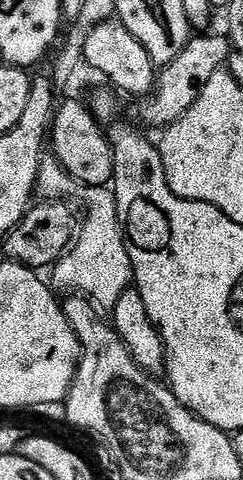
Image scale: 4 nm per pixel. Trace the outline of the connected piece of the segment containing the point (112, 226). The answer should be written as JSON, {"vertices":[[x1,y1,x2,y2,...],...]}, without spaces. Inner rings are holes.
{"vertices":[[87,186,81,192,82,202,86,205,86,219,81,219,80,229,70,249,54,263,53,285,59,291,70,290,66,292,89,300,99,311,110,312,120,296,124,296,124,292,131,289,134,269,125,248,114,250,114,241,117,243,120,238,120,227,113,189]]}

